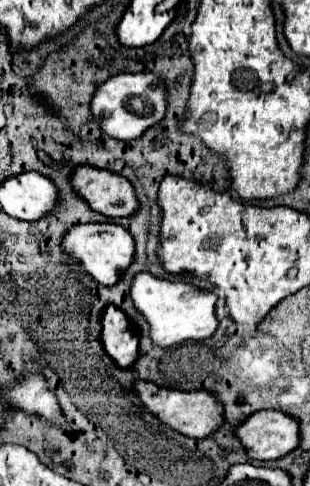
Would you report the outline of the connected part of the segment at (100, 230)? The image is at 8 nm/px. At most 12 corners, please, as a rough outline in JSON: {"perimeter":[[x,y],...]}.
{"perimeter":[[78,224],[62,246],[102,286],[134,262],[118,224]]}

